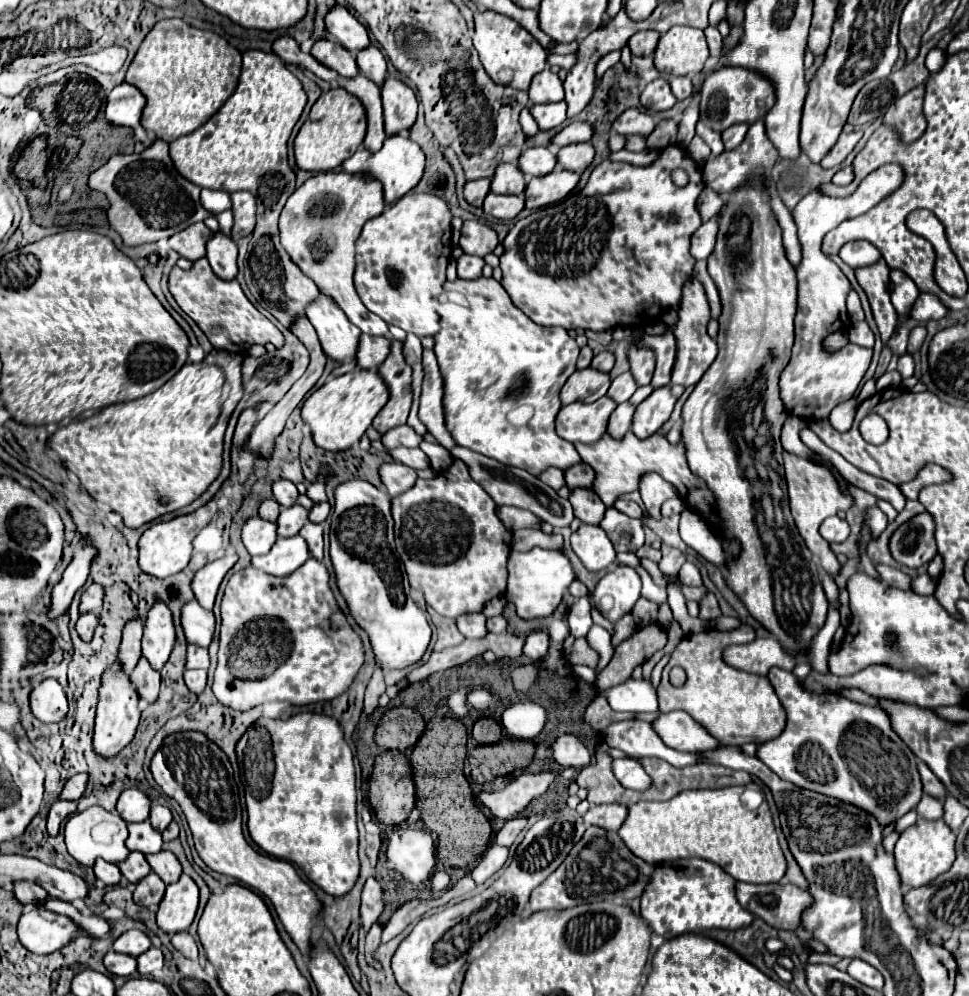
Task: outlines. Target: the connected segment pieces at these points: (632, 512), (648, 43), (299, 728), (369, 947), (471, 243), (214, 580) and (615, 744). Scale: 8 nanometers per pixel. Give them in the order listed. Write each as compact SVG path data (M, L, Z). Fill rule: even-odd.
M617 500L617 502L615 502L615 508L617 508L619 512L623 512L623 514L631 516L631 518L643 518L643 510L639 508L639 504L635 504L635 502L631 502L631 500Z
M643 30L643 32L633 34L627 44L629 44L633 56L651 56L657 46L657 40L659 40L659 32Z
M299 712L287 720L265 718L263 724L253 724L239 738L243 750L243 774L247 780L247 828L253 842L275 858L297 864L303 874L323 888L327 894L347 894L360 873L358 856L357 788L355 766L349 744L343 738L343 728L333 716Z
M373 924L371 928L369 928L369 932L367 932L367 942L365 942L365 952L367 952L367 962L371 964L371 966L375 966L376 970L380 970L382 965L379 962L373 962L373 958L371 958L371 952L377 948L381 944L381 924Z
M465 220L459 244L465 254L483 258L497 248L499 238L497 238L497 232L493 228L489 228L487 224L483 224L479 220Z
M229 554L225 558L219 558L207 566L203 566L193 582L191 582L191 588L193 588L193 594L195 594L195 600L211 610L213 608L213 602L215 602L215 596L217 596L217 590L219 590L219 584L223 580L223 576L227 574L227 570L237 562L237 556L235 554Z
M625 720L615 722L603 730L603 740L611 748L623 750L627 756L633 758L661 758L675 768L685 768L697 762L703 762L705 758L701 754L687 754L673 750L663 744L663 740L655 734L649 722L641 720ZM681 756L681 760L679 760Z

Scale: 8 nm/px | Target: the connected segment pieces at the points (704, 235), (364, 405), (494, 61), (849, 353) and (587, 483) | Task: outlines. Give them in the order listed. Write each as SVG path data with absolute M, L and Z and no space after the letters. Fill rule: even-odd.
M717 216L701 224L697 232L691 236L691 256L695 260L707 260L709 254L713 252L715 236L717 236Z
M355 368L349 374L337 376L315 390L303 404L301 416L311 426L313 440L325 450L347 450L361 440L365 430L371 426L377 412L387 404L389 390L377 370Z
M485 10L481 14L475 14L473 44L479 52L479 60L485 72L497 84L507 84L517 90L527 90L531 78L545 68L547 50L543 50L541 44L531 34L527 34L527 30L521 28L515 20L501 16L497 12Z
M885 164L871 172L857 192L853 192L847 198L831 198L821 194L819 190L809 192L797 208L791 212L793 220L797 224L797 236L803 248L803 260L797 268L797 280L799 280L799 292L797 292L797 314L795 314L795 344L793 354L787 364L787 368L781 374L781 398L785 404L785 410L795 416L803 416L807 420L821 420L827 418L829 412L853 398L863 374L869 368L873 350L861 348L855 344L847 344L839 352L823 352L821 340L825 338L825 330L839 330L843 326L841 314L847 314L845 298L851 290L849 280L839 270L839 266L823 254L821 240L827 234L827 230L833 230L847 218L855 218L869 208L873 208L877 202L881 202L885 196L889 196L899 184L903 182L903 170L897 164Z
M577 464L573 468L567 468L565 472L565 486L569 490L575 490L575 488L591 488L593 484L593 470L587 466L587 464Z

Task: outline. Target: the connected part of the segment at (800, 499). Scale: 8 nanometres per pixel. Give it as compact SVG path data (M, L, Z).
M783 454L785 458L785 480L789 486L789 504L791 504L791 514L795 518L795 524L799 528L799 534L805 538L809 550L819 558L819 566L823 570L827 570L831 576L837 576L841 572L841 564L837 562L835 554L829 550L827 542L821 538L819 534L819 526L825 518L835 516L839 510L847 510L853 500L849 496L849 492L843 496L843 492L839 490L835 478L831 476L831 472L827 468L823 468L821 464L807 460L807 458L799 458L793 454Z

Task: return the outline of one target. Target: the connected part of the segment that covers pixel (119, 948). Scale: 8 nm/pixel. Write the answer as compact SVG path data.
M127 930L113 942L115 952L123 952L129 956L139 956L149 948L151 948L151 940L141 930Z

